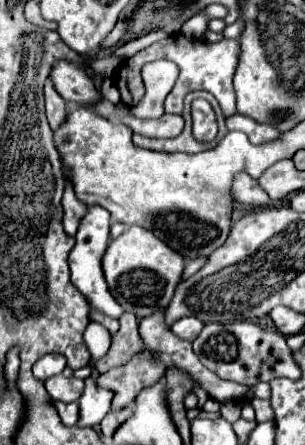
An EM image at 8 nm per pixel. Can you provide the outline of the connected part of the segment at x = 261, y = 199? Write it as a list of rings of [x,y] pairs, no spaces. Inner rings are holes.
[[[239,173],[233,183],[233,197],[245,205],[267,205],[269,195],[259,187],[259,183],[247,173]]]

